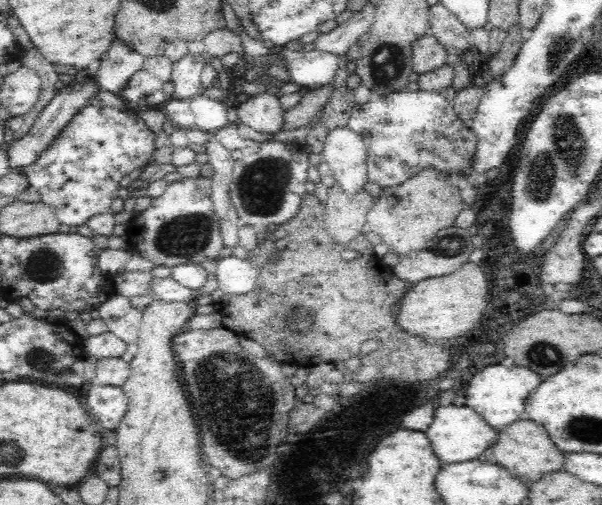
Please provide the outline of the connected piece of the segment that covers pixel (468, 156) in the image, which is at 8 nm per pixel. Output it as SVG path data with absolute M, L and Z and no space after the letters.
M408 89L393 91L369 99L367 103L358 104L351 109L348 129L364 139L368 151L368 181L377 183L382 189L401 185L423 169L431 168L441 173L449 173L455 178L466 178L467 171L473 167L473 157L477 151L477 136L455 112L454 107L441 92L410 91Z

